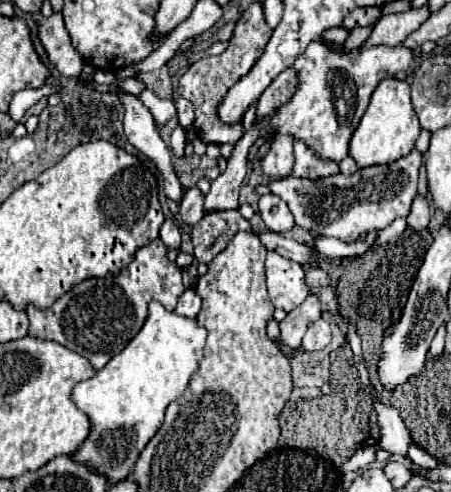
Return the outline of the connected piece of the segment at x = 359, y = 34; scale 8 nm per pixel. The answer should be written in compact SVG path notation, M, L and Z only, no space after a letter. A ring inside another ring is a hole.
M356 27L356 29L352 29L350 31L350 37L342 43L342 45L338 45L338 43L330 43L330 41L324 41L324 45L326 47L330 47L330 49L342 49L342 51L354 51L354 49L358 49L366 39L368 39L368 35L370 35L370 27Z

